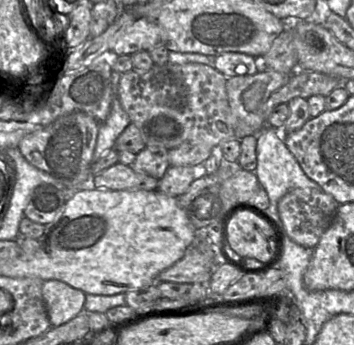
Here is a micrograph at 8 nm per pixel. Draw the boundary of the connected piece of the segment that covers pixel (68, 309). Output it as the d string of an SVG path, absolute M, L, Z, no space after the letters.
M44 281L42 296L53 327L67 323L84 310L86 294L62 281Z

